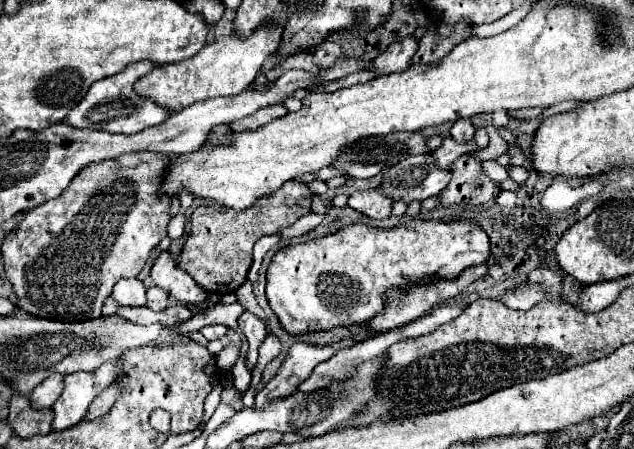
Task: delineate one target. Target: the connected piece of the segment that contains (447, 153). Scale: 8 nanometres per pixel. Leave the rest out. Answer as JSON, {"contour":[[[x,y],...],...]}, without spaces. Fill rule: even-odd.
{"contour":[[[447,135],[441,143],[441,147],[437,151],[433,151],[433,157],[435,157],[435,165],[445,169],[445,167],[451,167],[451,163],[455,159],[459,159],[461,155],[475,153],[475,151],[477,151],[477,145],[473,139],[469,143],[459,143],[455,139],[449,139],[449,135]]]}

